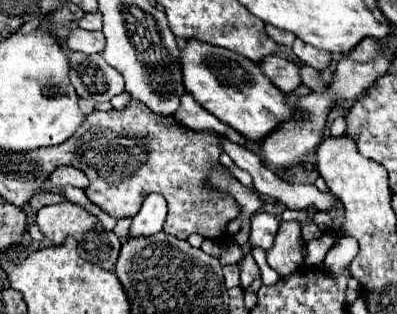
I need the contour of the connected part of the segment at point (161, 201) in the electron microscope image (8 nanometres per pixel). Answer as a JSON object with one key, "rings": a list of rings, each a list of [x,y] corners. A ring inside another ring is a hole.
{"rings":[[[149,194],[143,200],[141,210],[133,216],[133,224],[129,230],[129,236],[149,236],[163,228],[167,216],[167,202],[161,194]]]}

